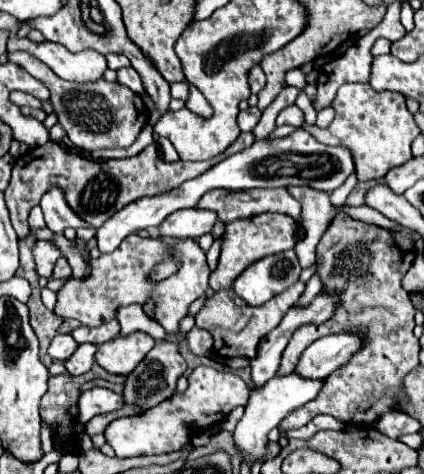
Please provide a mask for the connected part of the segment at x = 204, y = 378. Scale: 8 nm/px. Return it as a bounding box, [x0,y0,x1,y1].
[104,366,248,458]

